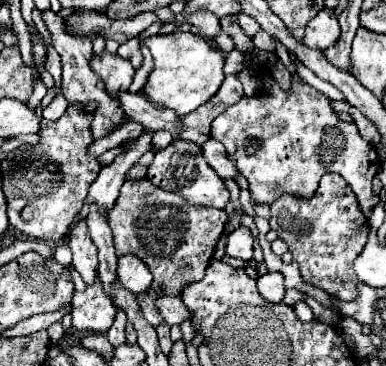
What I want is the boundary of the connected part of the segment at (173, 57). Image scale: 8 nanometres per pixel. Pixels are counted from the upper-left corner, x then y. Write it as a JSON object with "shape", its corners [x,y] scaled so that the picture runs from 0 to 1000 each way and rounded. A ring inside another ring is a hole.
{"shape":[[[456,85],[440,96],[378,101],[373,123],[399,156],[399,189],[373,232],[373,260],[409,292],[440,292],[461,314],[487,314],[534,281],[580,221],[580,156],[508,90]]]}

